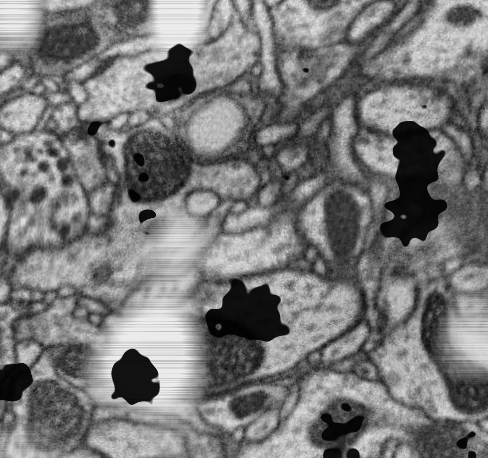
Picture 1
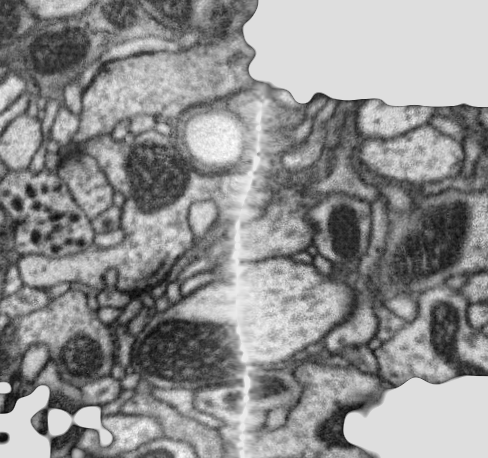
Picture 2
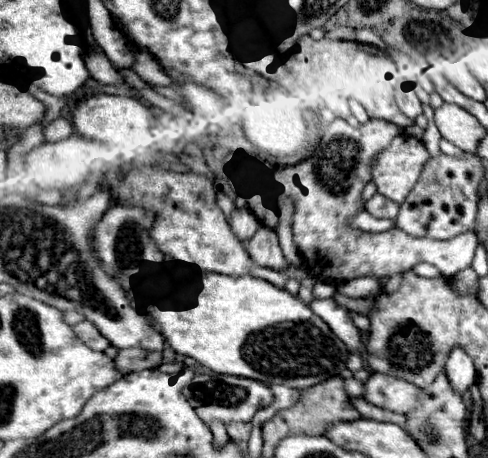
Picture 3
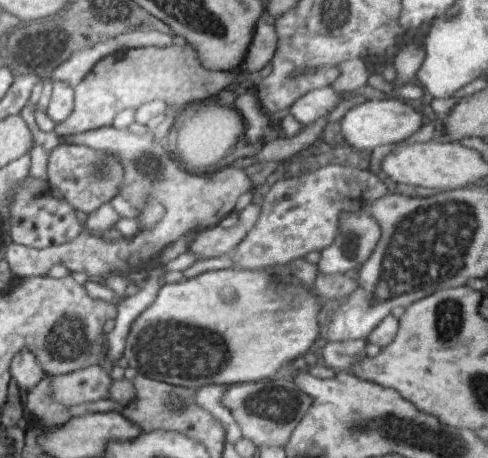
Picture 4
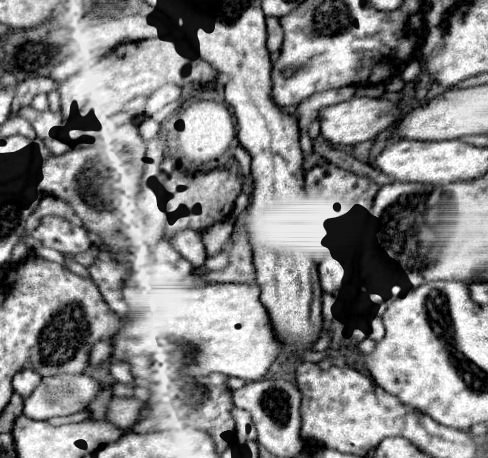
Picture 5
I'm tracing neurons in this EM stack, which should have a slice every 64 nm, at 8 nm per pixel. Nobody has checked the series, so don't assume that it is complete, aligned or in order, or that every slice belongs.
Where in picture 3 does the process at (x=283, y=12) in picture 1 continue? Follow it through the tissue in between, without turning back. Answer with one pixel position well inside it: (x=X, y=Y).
(x=157, y=11)

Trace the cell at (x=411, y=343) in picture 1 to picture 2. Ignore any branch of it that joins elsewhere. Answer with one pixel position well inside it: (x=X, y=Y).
(x=441, y=362)

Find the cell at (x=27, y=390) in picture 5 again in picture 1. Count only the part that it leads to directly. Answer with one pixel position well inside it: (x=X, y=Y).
(x=28, y=350)

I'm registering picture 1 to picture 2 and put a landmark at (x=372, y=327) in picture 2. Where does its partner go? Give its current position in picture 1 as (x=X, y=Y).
(x=367, y=329)

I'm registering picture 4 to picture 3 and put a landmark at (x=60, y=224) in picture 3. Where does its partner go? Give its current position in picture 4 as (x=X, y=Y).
(x=411, y=218)

